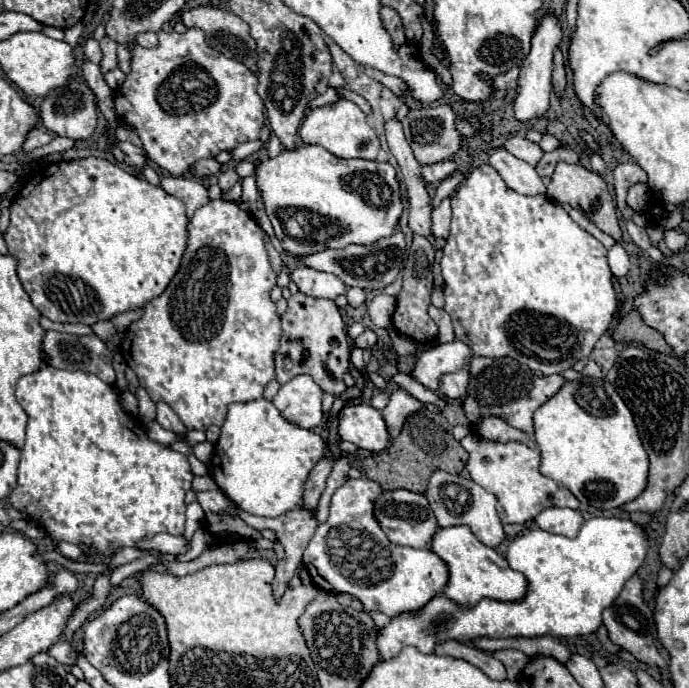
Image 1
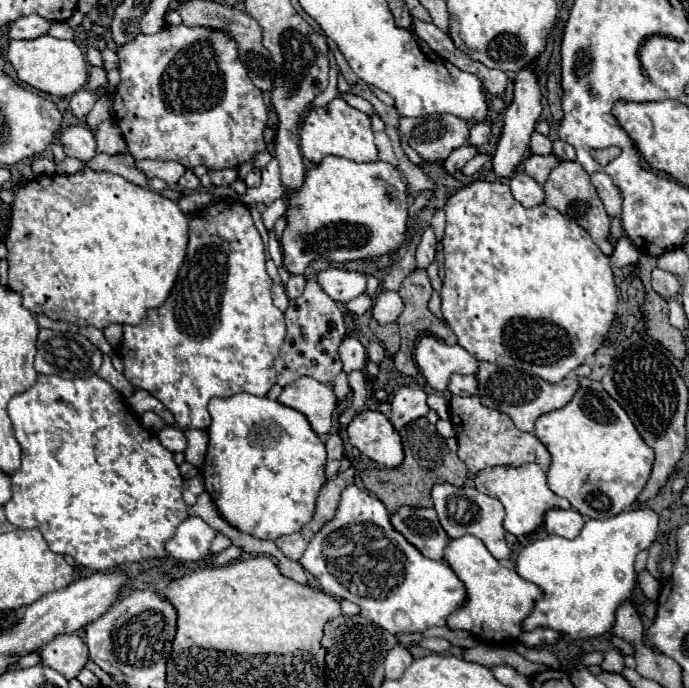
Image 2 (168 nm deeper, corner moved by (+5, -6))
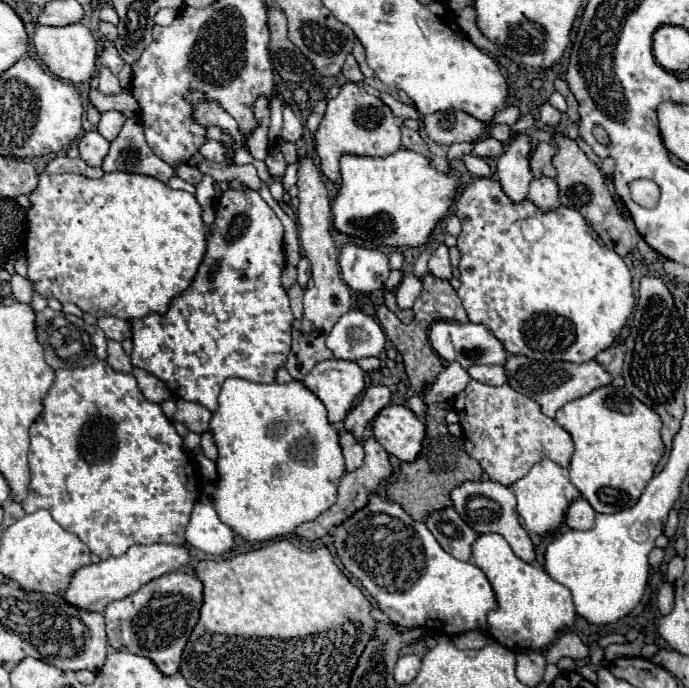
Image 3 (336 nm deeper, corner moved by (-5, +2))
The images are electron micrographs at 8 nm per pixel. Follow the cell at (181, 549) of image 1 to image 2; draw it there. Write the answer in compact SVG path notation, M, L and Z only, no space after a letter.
M186 518L172 540L164 544L168 556L182 560L182 562L194 562L202 560L210 554L210 542L216 536L216 530L210 528L202 518Z

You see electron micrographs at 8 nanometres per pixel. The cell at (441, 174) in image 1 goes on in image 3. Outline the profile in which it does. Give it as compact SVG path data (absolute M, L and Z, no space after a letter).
M488 138L488 140L478 142L474 146L474 150L472 150L472 154L474 156L480 156L480 158L488 158L488 156L498 158L502 152L504 152L504 144L498 142L498 140L494 140L494 138Z

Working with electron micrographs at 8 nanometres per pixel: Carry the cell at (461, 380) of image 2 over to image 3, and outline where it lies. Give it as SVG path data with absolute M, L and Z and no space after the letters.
M472 366L470 376L482 384L502 386L506 384L506 368L504 366Z

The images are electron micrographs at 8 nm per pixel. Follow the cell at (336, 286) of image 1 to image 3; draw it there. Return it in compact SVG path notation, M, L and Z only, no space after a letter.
M344 244L340 252L340 272L344 282L356 292L374 292L384 286L390 274L390 256L378 248Z

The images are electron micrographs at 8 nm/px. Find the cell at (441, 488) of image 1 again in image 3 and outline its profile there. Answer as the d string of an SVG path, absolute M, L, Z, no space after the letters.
M492 480L464 482L460 488L452 490L452 502L454 502L456 512L462 516L462 520L470 528L474 528L478 534L490 534L490 532L500 534L506 538L506 542L512 546L512 550L518 558L522 558L524 562L530 562L530 564L536 560L534 544L532 544L530 536L526 534L526 530L518 522L516 496L508 486L502 486L502 484L492 482Z

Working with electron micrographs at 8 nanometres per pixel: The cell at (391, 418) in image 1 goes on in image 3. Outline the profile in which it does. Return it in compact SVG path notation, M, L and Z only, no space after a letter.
M450 362L450 364L440 372L438 380L424 392L424 400L426 400L426 404L450 400L450 398L454 398L458 392L462 392L462 388L466 388L468 382L470 382L468 370L464 370L458 362Z

